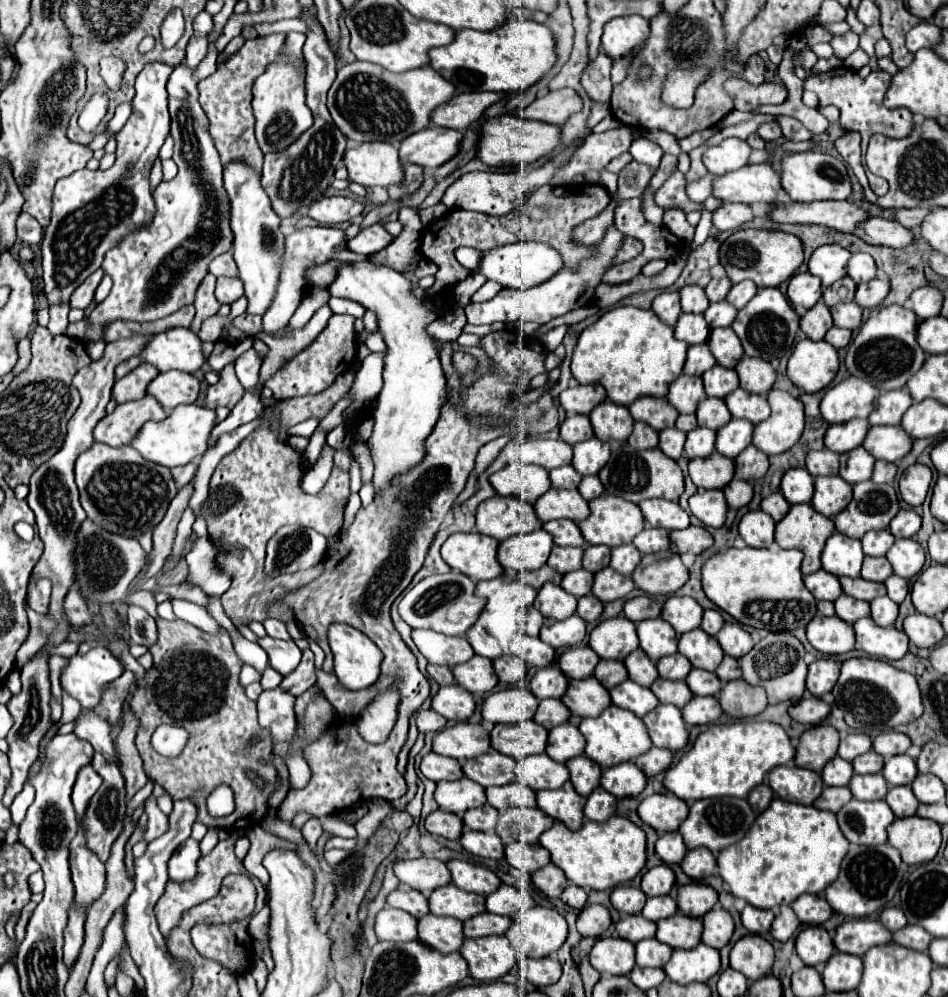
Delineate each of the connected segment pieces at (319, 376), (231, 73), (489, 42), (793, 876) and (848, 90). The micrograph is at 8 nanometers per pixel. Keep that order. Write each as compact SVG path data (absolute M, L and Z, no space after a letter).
M332 315L326 329L304 351L288 359L264 385L274 391L276 399L290 399L298 395L320 393L322 389L330 387L338 375L346 373L352 367L354 359L356 359L354 317Z
M272 33L256 39L248 39L234 55L216 65L216 71L198 83L200 105L210 119L210 133L222 157L222 163L232 157L248 157L256 169L262 169L262 151L254 139L254 115L252 115L252 83L270 65L284 45L282 33Z
M510 17L492 31L460 29L446 47L428 51L430 65L460 93L470 91L526 91L534 85L556 61L552 31L530 19Z
M774 799L770 807L756 817L752 829L748 829L742 841L718 853L718 869L720 877L730 885L734 897L742 897L758 909L772 909L776 905L790 905L802 893L822 893L832 881L836 881L846 853L848 841L844 841L844 835L836 825L834 813Z
M838 67L828 73L810 75L804 81L804 89L810 89L818 95L820 105L836 105L840 109L840 125L846 131L858 131L862 135L862 155L866 155L868 141L872 135L882 133L886 137L906 137L912 131L912 113L908 109L888 109L884 101L884 93L890 85L890 75L884 71L872 71L866 79L860 79L854 69Z

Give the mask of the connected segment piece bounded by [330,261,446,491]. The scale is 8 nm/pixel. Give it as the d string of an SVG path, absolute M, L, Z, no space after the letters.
M354 261L354 263L342 263L338 267L338 275L330 285L330 295L336 297L346 297L352 301L360 301L366 309L376 311L378 315L378 329L384 335L388 355L384 363L384 387L378 395L378 409L374 411L374 433L370 437L370 447L374 453L374 487L384 489L388 487L390 479L398 473L404 473L412 469L412 465L420 463L424 457L424 439L428 437L428 431L432 431L432 425L438 421L440 415L440 405L444 403L444 387L446 379L440 367L438 359L438 349L434 347L434 339L424 333L424 327L432 323L434 315L428 313L422 307L422 301L416 299L412 293L412 283L398 271L384 267L384 265L374 265L370 261Z

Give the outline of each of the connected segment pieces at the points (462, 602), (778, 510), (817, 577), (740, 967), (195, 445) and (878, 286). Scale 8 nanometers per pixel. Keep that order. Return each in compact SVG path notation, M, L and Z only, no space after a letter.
M454 569L444 575L430 575L404 593L398 605L398 613L410 627L432 629L444 635L460 637L476 621L476 617L480 615L480 609L484 607L484 599L474 595L474 587L476 587L474 581L470 581L466 575Z
M772 493L772 495L762 499L762 509L768 511L768 515L772 515L774 521L780 521L780 519L786 517L786 513L790 509L790 503L784 499L782 493Z
M820 569L816 573L810 573L804 577L804 585L808 587L808 591L816 597L816 599L824 599L824 601L836 601L842 595L842 587L838 583L838 577L834 577L832 573Z
M746 935L736 941L730 951L730 967L756 981L770 973L774 963L774 947L760 935Z
M178 405L164 421L146 421L134 441L130 443L144 459L164 465L164 467L178 467L186 465L198 457L202 457L208 449L208 433L214 427L216 413L206 407L198 405Z
M872 279L868 283L860 283L856 289L856 303L860 307L874 309L886 299L888 291L890 291L890 283L882 281L882 279Z

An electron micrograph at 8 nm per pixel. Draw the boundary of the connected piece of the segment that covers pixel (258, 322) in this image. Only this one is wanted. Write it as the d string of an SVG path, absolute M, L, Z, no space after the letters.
M242 313L242 315L234 317L232 325L234 325L236 329L240 329L240 331L244 331L246 335L252 337L252 335L256 335L256 333L262 331L262 317L250 315L250 313Z

